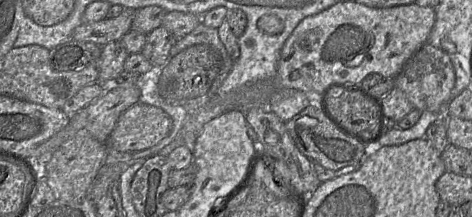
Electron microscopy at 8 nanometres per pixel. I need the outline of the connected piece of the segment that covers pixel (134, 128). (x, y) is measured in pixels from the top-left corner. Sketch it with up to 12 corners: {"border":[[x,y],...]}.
{"border":[[138,102],[120,115],[107,150],[142,151],[158,144],[172,119]]}

